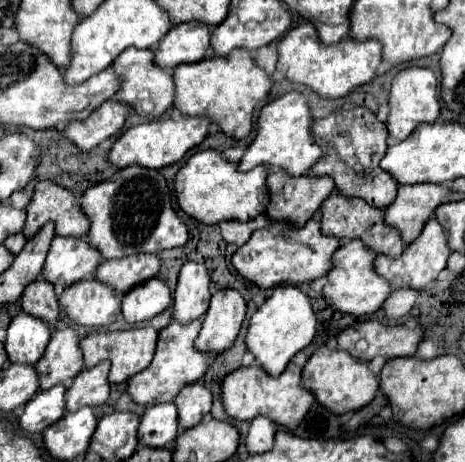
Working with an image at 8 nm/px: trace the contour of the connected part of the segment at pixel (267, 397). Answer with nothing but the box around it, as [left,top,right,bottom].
[221,362,315,430]

